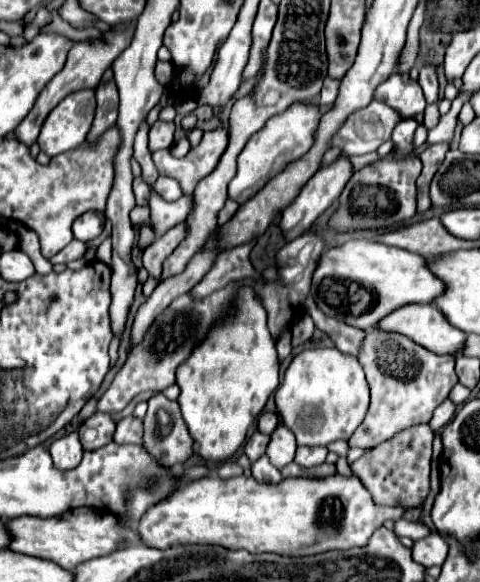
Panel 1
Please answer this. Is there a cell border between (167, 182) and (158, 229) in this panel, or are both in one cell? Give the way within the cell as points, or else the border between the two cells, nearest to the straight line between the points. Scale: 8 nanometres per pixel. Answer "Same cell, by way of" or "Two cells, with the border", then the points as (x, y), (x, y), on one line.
Two cells, with the border (152, 187), (161, 199), (168, 202), (177, 201), (177, 199), (183, 196)

